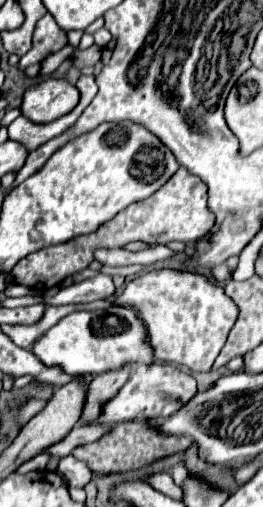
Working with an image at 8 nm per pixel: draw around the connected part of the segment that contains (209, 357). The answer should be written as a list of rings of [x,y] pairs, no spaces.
[[[153,270],[133,278],[115,302],[139,308],[149,330],[149,344],[155,360],[181,364],[195,372],[209,372],[213,368],[231,324],[235,324],[239,316],[239,310],[231,298],[225,296],[221,286],[205,276],[183,270]]]

